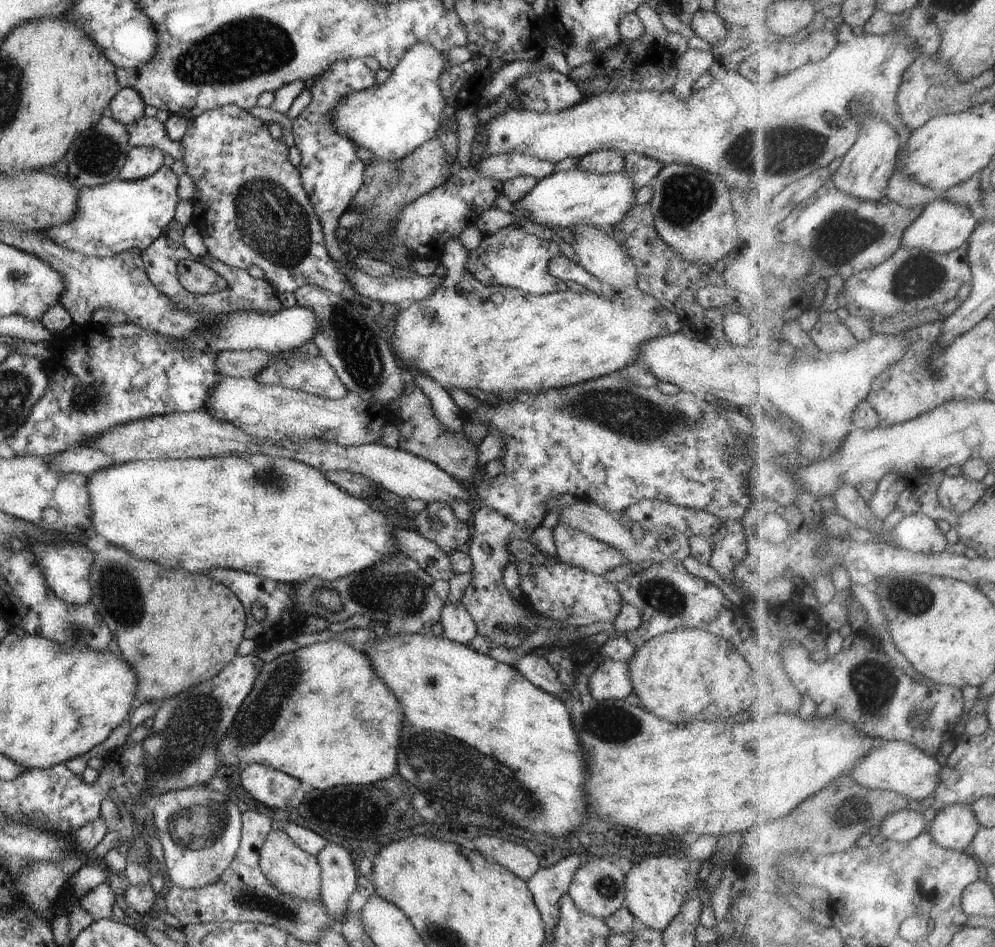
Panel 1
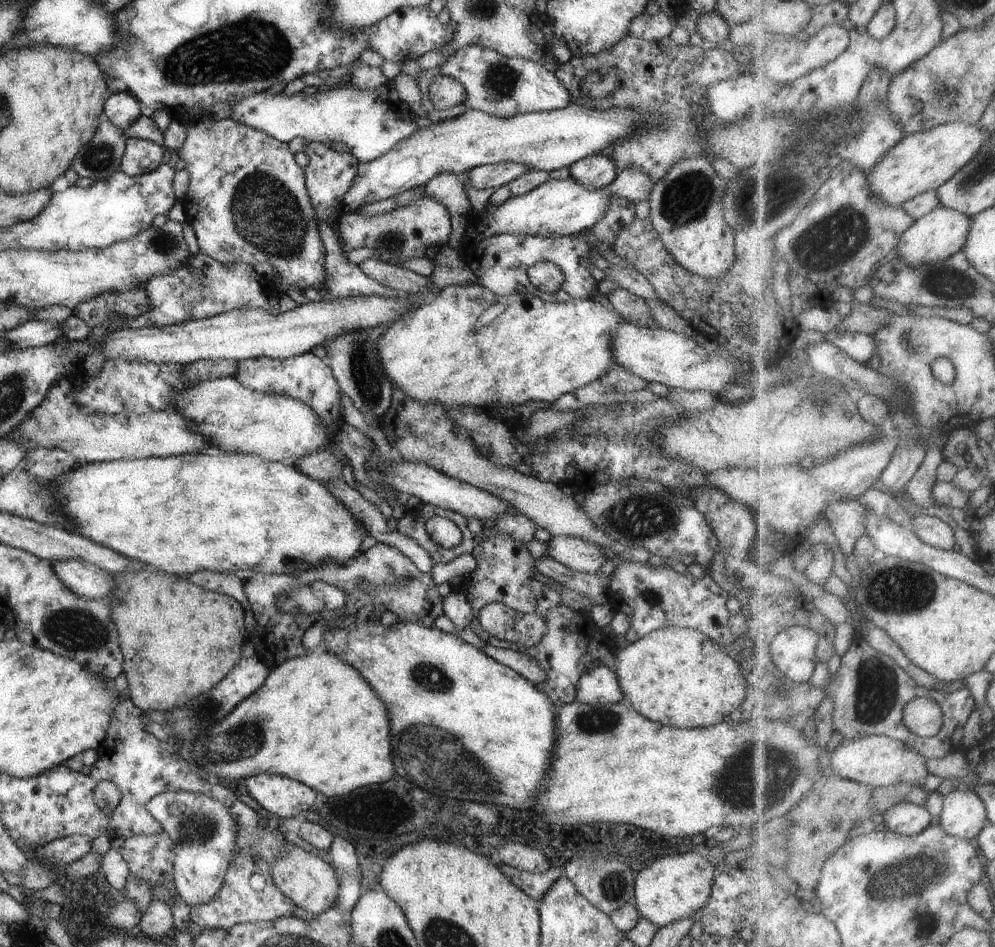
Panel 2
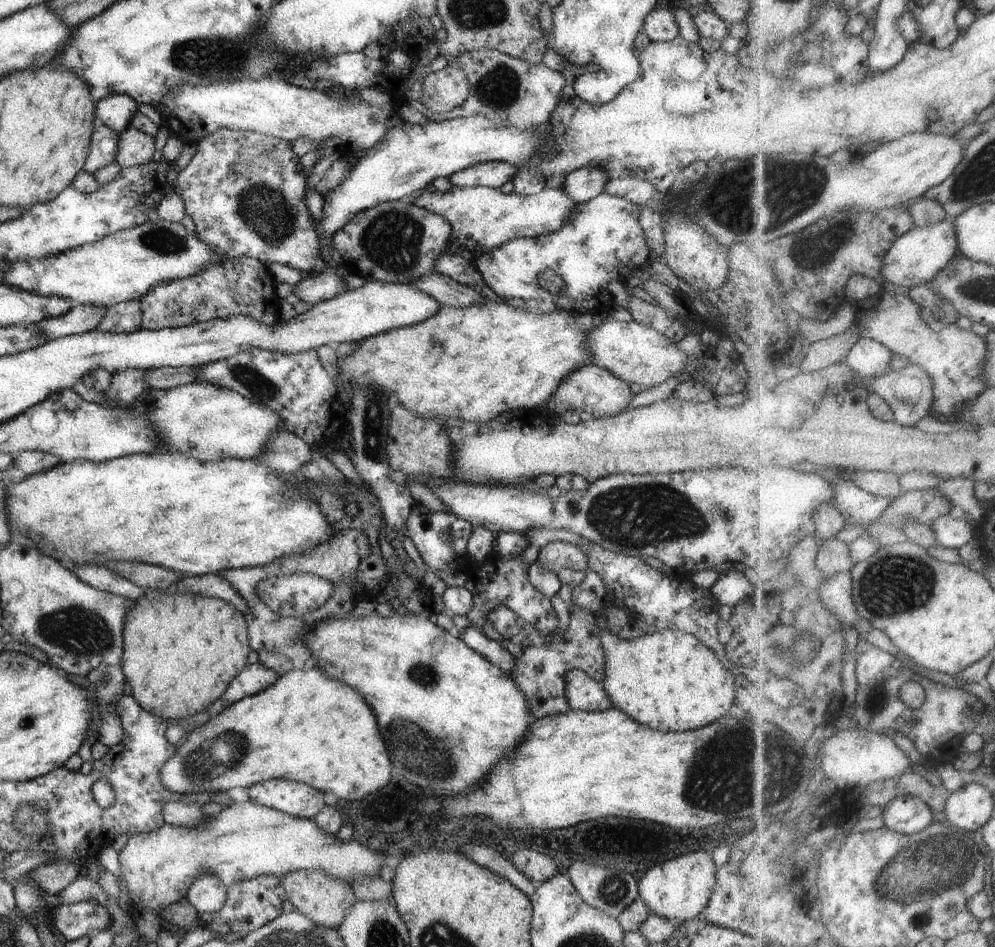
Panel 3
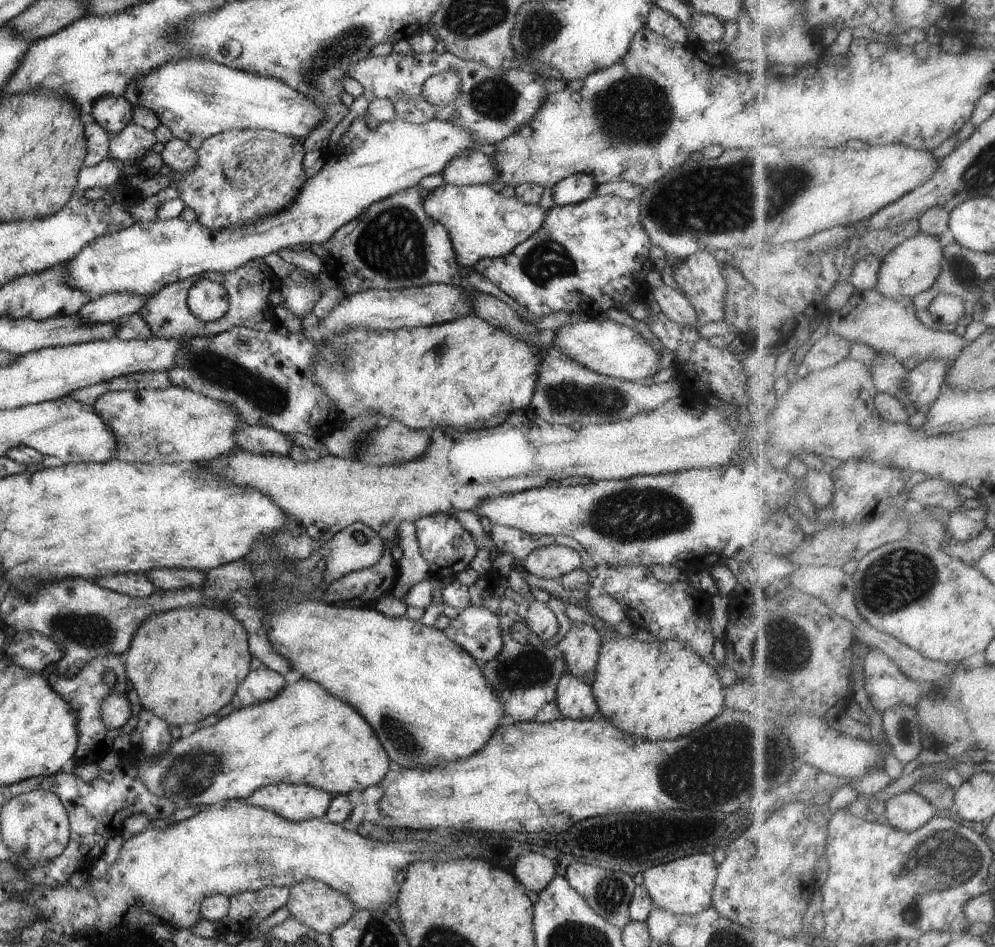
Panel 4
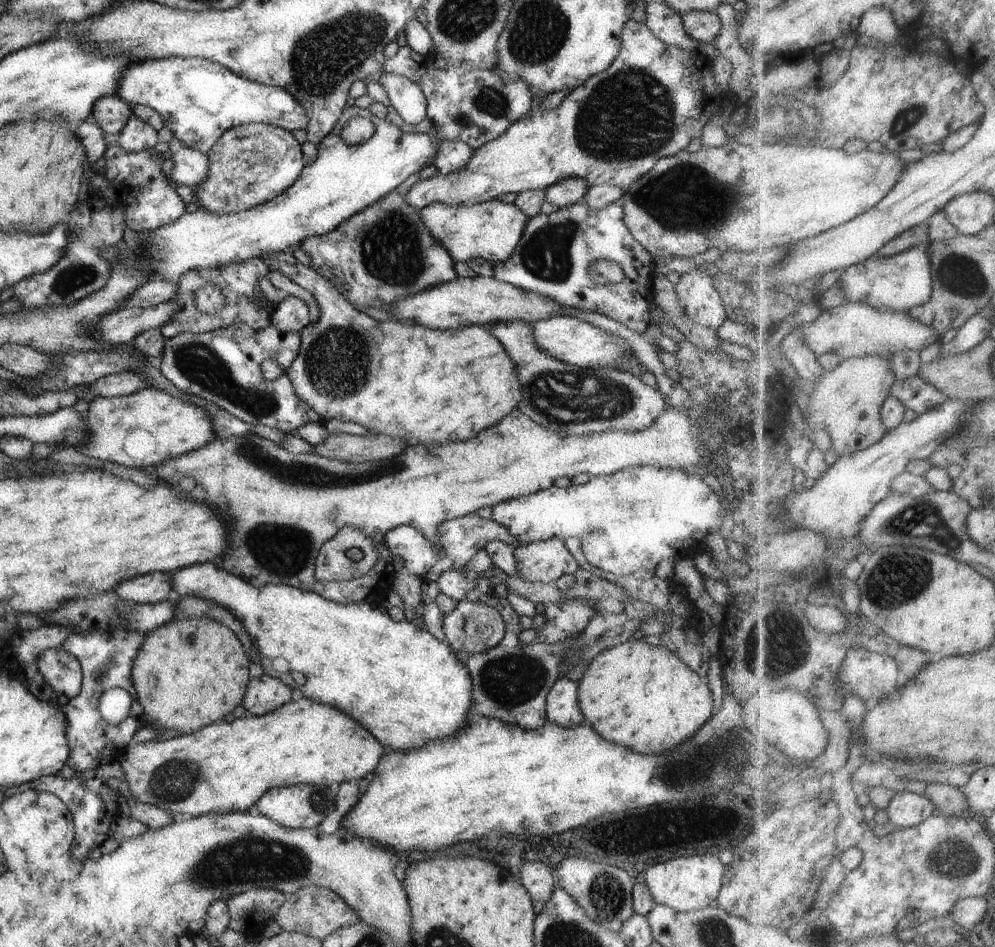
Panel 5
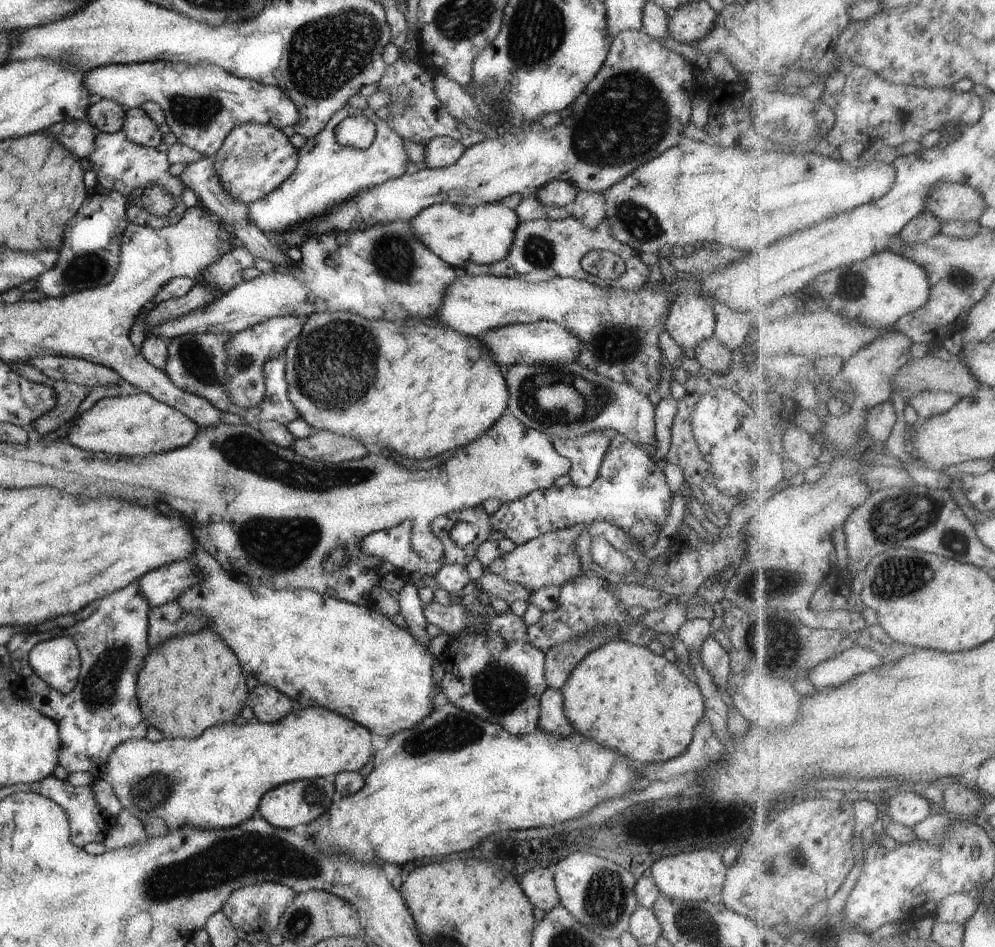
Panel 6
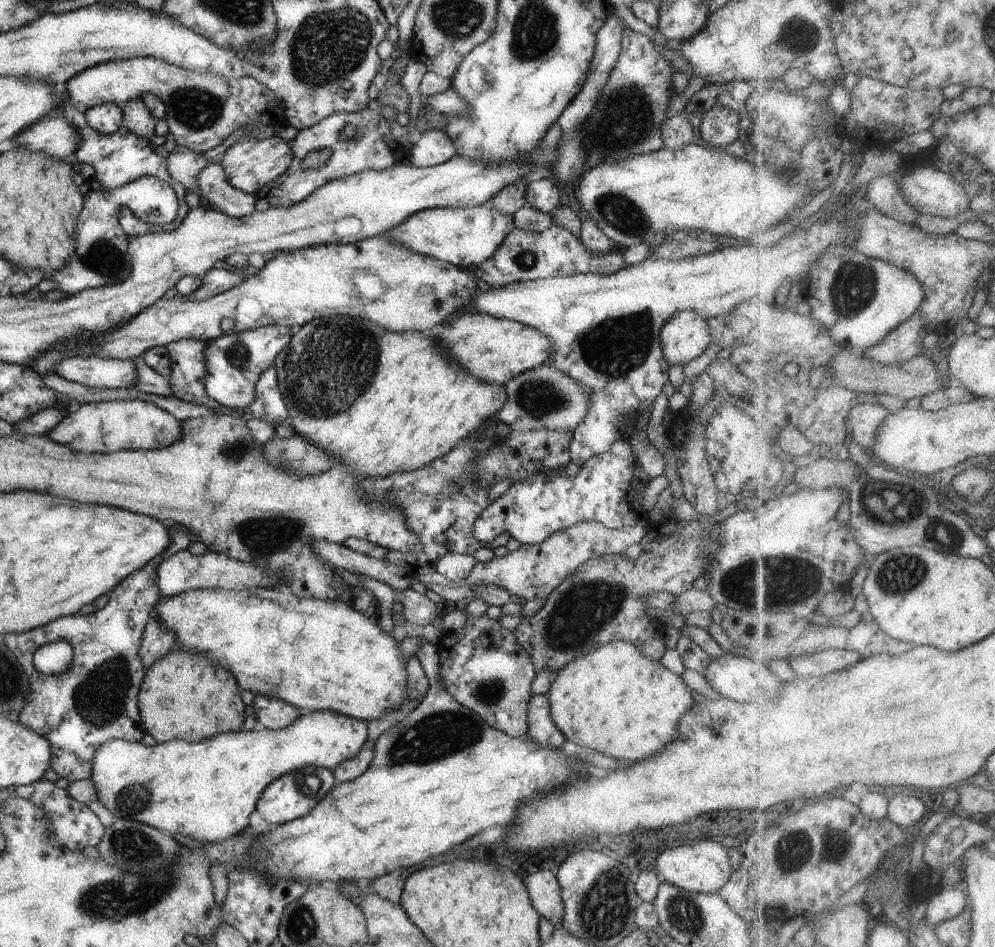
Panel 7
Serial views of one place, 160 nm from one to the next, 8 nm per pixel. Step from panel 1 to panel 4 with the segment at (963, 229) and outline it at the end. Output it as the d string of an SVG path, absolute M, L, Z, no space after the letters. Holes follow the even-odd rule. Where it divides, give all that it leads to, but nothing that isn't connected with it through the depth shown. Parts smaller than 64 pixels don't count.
M922 232L915 238L910 238L901 246L898 246L886 260L883 260L882 271L880 274L880 290L885 296L900 298L900 296L910 296L914 299L935 288L936 282L942 276L945 269L946 248L940 242L940 236L932 236Z

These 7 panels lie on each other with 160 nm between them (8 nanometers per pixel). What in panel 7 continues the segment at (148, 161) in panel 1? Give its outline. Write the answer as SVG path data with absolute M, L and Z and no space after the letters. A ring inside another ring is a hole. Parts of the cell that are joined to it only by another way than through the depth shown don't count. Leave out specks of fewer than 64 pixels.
M140 97L126 101L122 104L121 109L123 112L122 127L126 127L139 137L148 140L156 135L154 126L156 126L157 120Z

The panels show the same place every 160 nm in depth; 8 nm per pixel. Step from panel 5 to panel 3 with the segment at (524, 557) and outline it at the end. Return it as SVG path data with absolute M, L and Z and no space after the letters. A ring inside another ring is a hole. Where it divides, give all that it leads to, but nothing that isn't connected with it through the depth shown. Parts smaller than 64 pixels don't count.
M554 541L539 548L537 560L555 574L562 569L584 571L588 568L587 556L576 545Z

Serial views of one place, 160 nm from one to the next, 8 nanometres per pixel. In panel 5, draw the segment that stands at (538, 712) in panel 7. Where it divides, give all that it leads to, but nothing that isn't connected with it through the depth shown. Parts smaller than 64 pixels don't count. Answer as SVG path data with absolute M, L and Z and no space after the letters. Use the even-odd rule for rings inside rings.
M568 677L557 680L546 695L546 718L562 728L572 728L585 722L577 699L578 682Z

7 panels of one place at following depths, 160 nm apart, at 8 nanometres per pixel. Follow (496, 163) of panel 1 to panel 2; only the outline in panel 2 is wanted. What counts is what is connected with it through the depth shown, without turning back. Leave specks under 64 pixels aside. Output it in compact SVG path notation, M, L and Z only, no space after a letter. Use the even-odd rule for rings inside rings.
M499 162L498 164L482 165L468 171L465 182L475 189L500 188L521 174L528 171L523 164L513 162Z

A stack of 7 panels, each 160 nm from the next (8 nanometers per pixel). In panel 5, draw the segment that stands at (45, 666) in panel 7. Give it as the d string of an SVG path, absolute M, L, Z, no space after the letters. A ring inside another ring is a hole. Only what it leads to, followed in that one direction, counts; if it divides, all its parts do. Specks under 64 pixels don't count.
M52 647L42 650L36 661L40 674L63 701L78 696L83 670L74 654L62 647Z

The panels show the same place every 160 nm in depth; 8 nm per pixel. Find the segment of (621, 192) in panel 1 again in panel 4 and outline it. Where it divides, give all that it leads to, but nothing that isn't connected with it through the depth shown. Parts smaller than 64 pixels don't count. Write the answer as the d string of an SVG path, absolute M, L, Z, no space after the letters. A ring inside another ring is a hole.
M443 184L425 193L423 208L426 214L440 222L450 236L459 267L473 270L480 261L507 256L518 244L540 230L547 211L537 204L522 203L513 196L506 198L489 185Z

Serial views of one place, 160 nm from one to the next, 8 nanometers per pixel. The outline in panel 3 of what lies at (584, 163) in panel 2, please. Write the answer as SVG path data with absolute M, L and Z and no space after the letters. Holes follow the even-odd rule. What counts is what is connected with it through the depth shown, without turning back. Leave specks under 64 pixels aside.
M581 168L569 172L561 190L572 197L574 204L582 204L598 196L606 186L609 178L601 168Z

